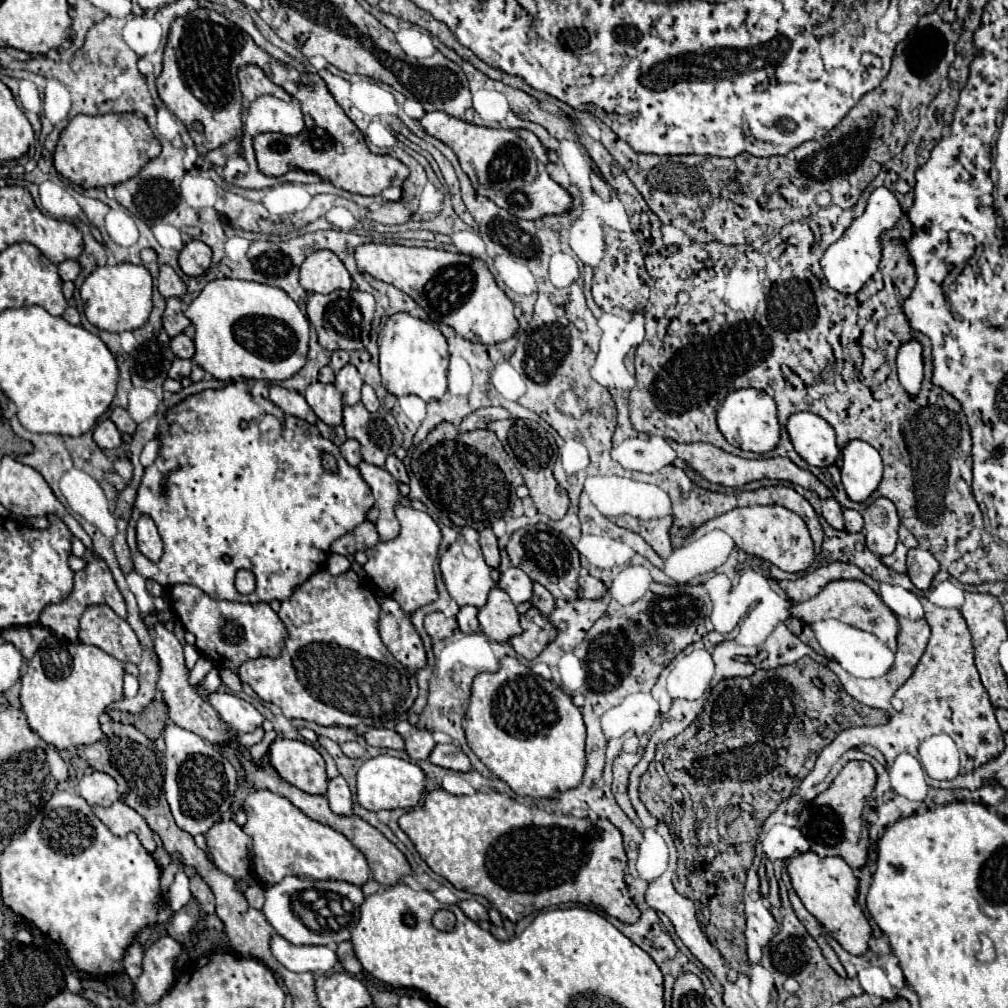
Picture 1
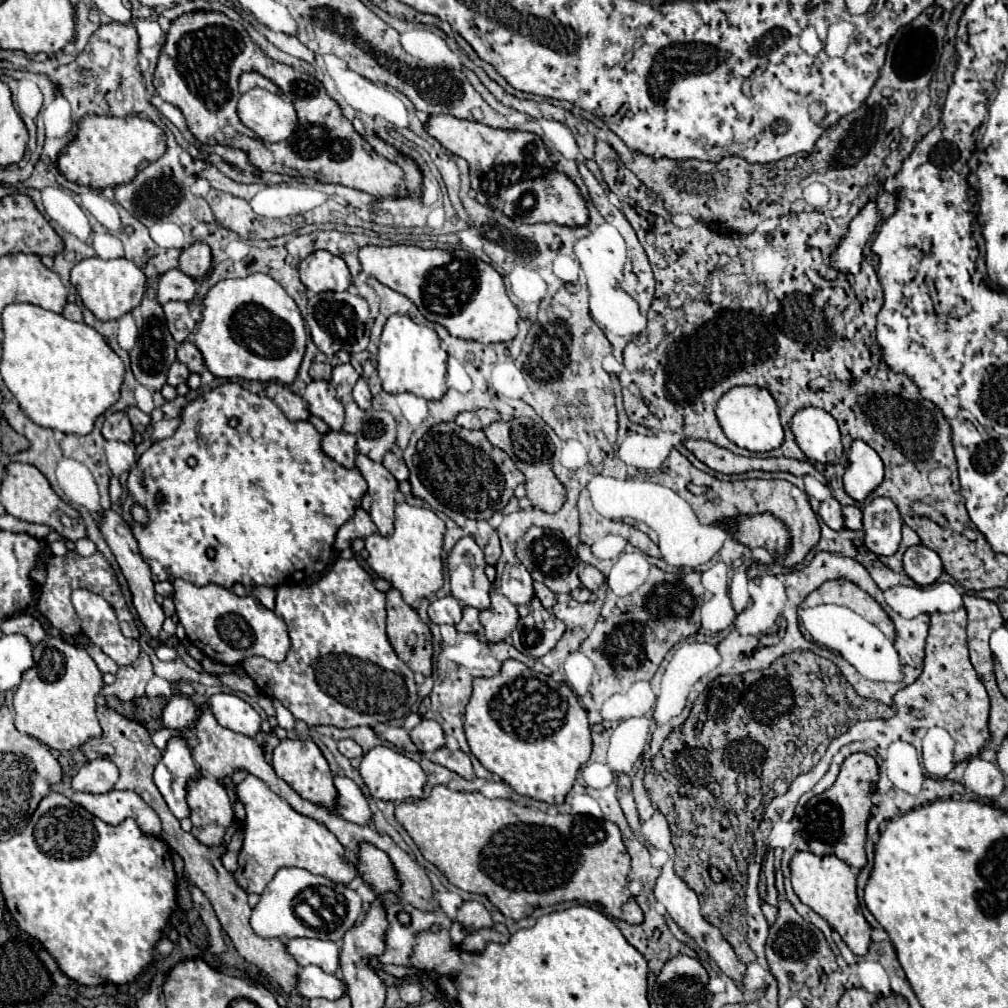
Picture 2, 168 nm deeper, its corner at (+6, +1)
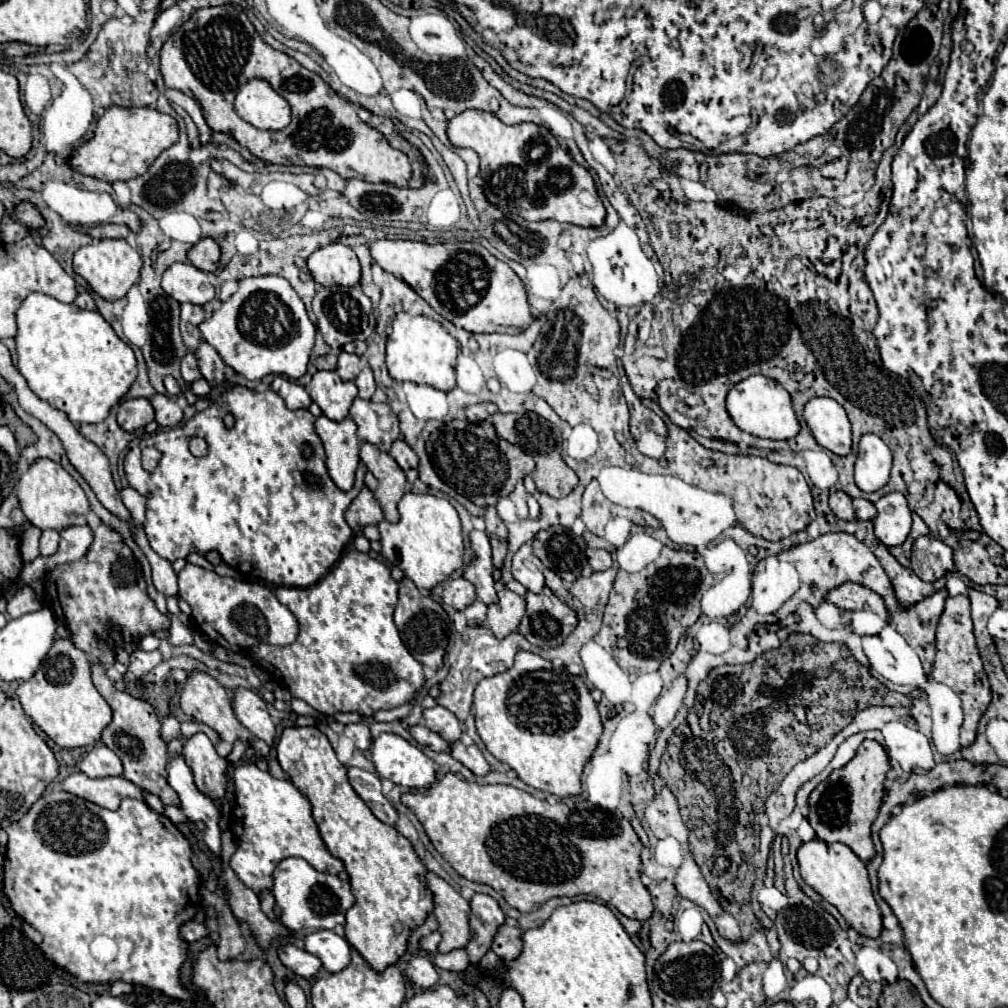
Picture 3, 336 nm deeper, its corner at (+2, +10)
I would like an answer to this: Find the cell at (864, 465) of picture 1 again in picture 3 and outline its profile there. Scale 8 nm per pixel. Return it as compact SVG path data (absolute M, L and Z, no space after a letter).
M864 434L854 464L856 486L862 492L874 492L882 488L890 478L890 468L892 468L890 448L876 434Z

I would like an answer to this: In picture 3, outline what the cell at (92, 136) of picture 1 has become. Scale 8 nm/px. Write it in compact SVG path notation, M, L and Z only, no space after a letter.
M106 108L96 122L94 136L74 150L70 166L86 176L94 176L104 182L130 180L144 174L160 152L170 148L178 140L178 124L172 116L160 114L154 108Z

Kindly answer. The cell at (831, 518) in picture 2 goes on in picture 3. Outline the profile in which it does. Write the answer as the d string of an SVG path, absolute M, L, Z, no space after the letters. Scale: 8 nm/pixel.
M830 490L830 510L842 520L854 520L852 498L840 490Z

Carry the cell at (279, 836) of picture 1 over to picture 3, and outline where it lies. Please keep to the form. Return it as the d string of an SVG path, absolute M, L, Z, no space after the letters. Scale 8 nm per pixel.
M244 762L234 770L234 786L236 808L232 818L232 832L238 840L238 850L230 858L230 868L238 874L244 886L256 894L262 888L270 888L274 868L288 856L300 856L320 872L338 874L344 870L344 864L328 852L320 836L312 816L312 804L294 784L272 778L254 762Z

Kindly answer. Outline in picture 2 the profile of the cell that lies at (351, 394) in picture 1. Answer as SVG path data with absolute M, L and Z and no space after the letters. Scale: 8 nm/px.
M350 363L346 365L338 365L334 367L334 375L332 375L332 385L338 391L338 399L350 395L350 391L354 389L354 383L360 379L360 375L354 371L354 367Z

